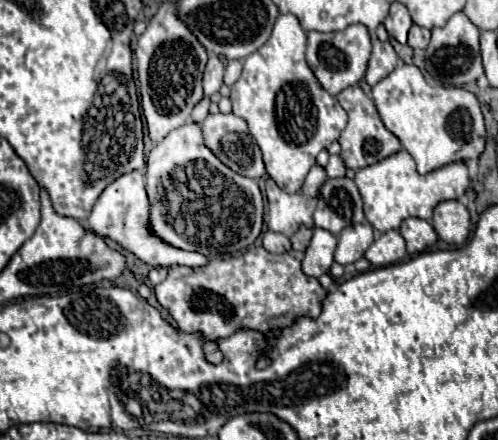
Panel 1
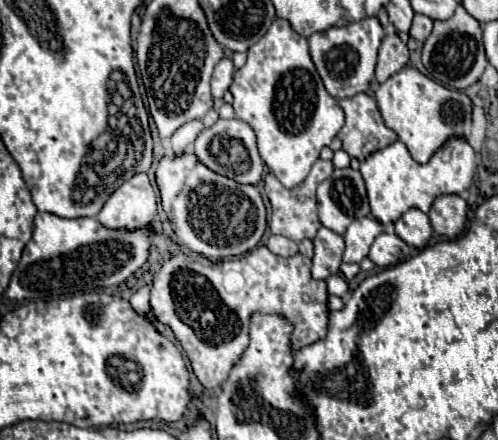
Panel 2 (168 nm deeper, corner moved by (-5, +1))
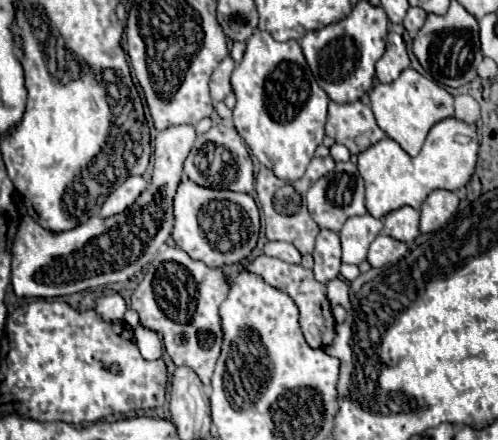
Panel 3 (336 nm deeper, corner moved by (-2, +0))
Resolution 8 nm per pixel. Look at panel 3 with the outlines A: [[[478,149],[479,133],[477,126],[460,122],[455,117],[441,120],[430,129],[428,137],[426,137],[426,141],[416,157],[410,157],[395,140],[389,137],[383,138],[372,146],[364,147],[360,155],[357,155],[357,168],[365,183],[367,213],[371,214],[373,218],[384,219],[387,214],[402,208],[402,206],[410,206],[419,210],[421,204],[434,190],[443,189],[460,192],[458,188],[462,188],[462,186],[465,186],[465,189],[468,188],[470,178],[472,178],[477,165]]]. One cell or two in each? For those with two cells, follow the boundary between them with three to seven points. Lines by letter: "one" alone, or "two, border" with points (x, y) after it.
A: one

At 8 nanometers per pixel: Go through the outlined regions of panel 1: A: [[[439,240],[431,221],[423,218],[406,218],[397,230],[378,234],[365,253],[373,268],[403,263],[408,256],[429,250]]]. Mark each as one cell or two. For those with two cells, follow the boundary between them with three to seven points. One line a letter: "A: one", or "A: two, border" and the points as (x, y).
A: two, border (399, 229), (404, 242), (408, 255)

